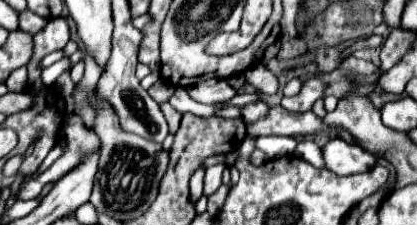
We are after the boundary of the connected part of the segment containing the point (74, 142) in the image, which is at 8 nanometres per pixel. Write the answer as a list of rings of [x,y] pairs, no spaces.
[[[70,114],[66,118],[64,136],[68,140],[68,150],[46,172],[42,172],[40,176],[36,176],[36,196],[40,196],[44,184],[56,182],[58,178],[62,178],[62,174],[66,174],[68,170],[72,170],[80,162],[80,158],[82,158],[84,152],[92,152],[92,150],[98,148],[96,136],[90,130],[84,128],[82,118],[78,118],[76,114]]]

